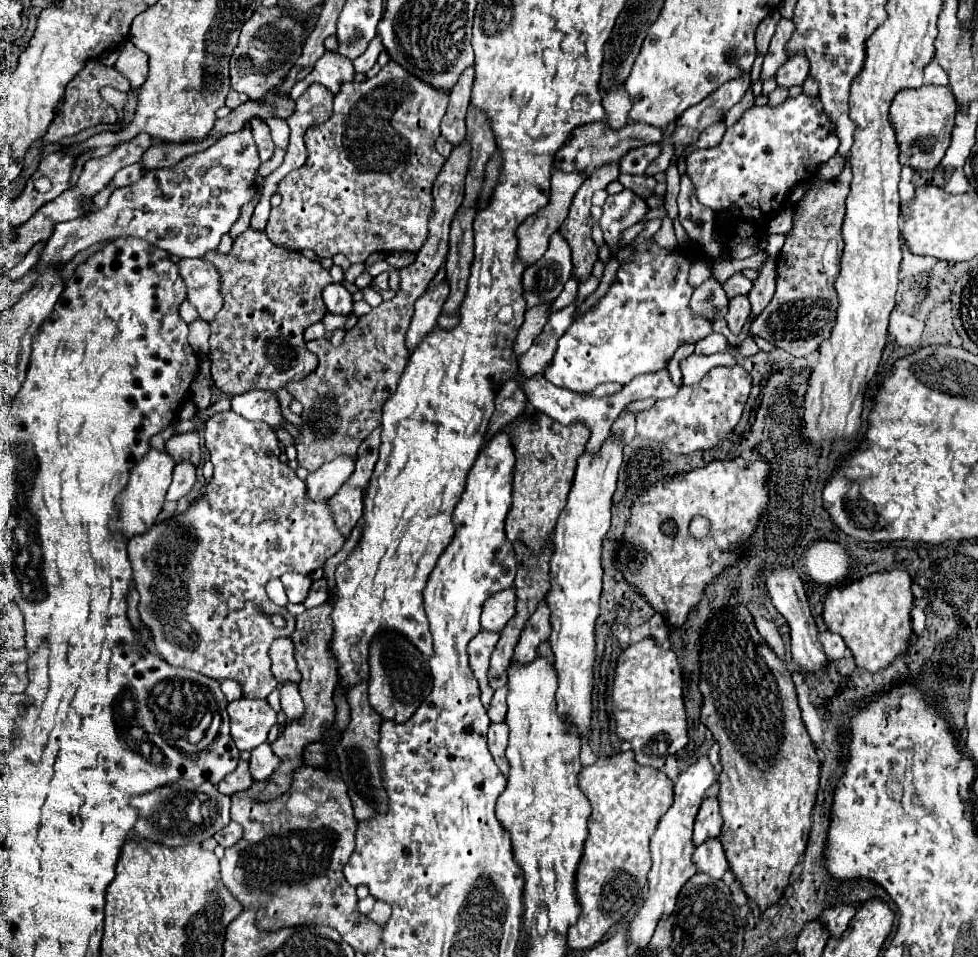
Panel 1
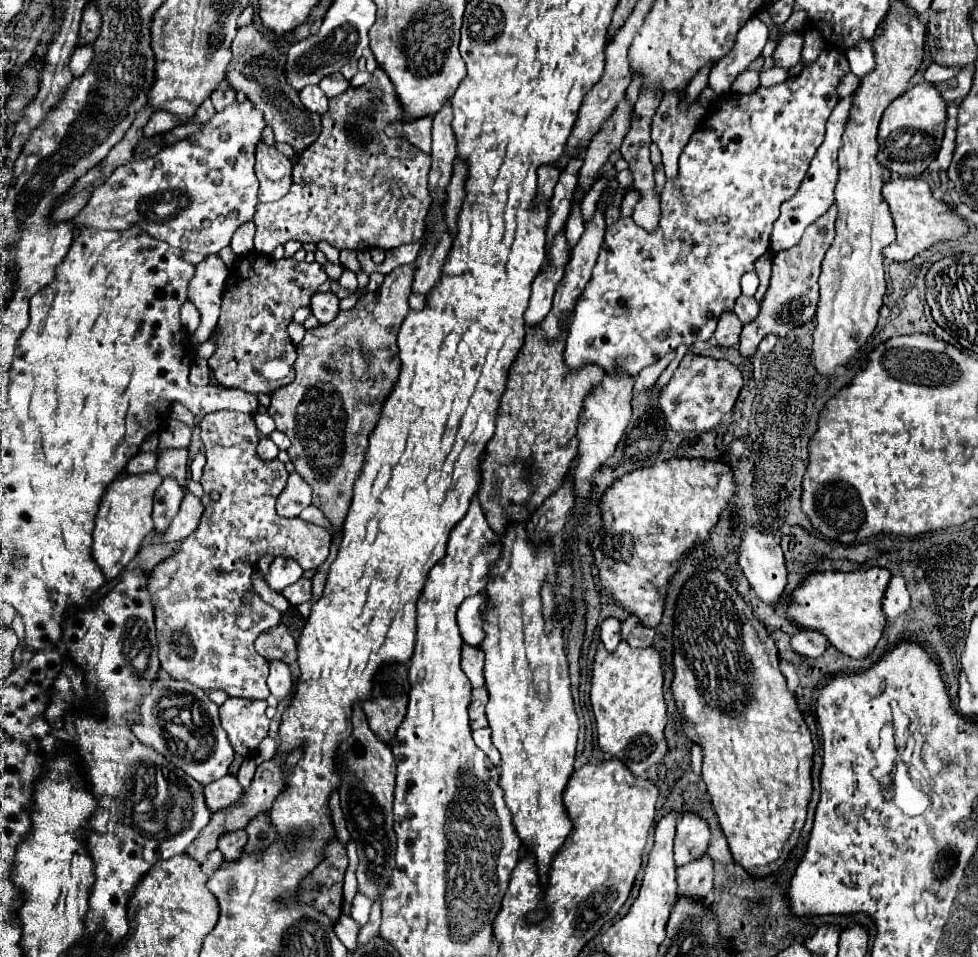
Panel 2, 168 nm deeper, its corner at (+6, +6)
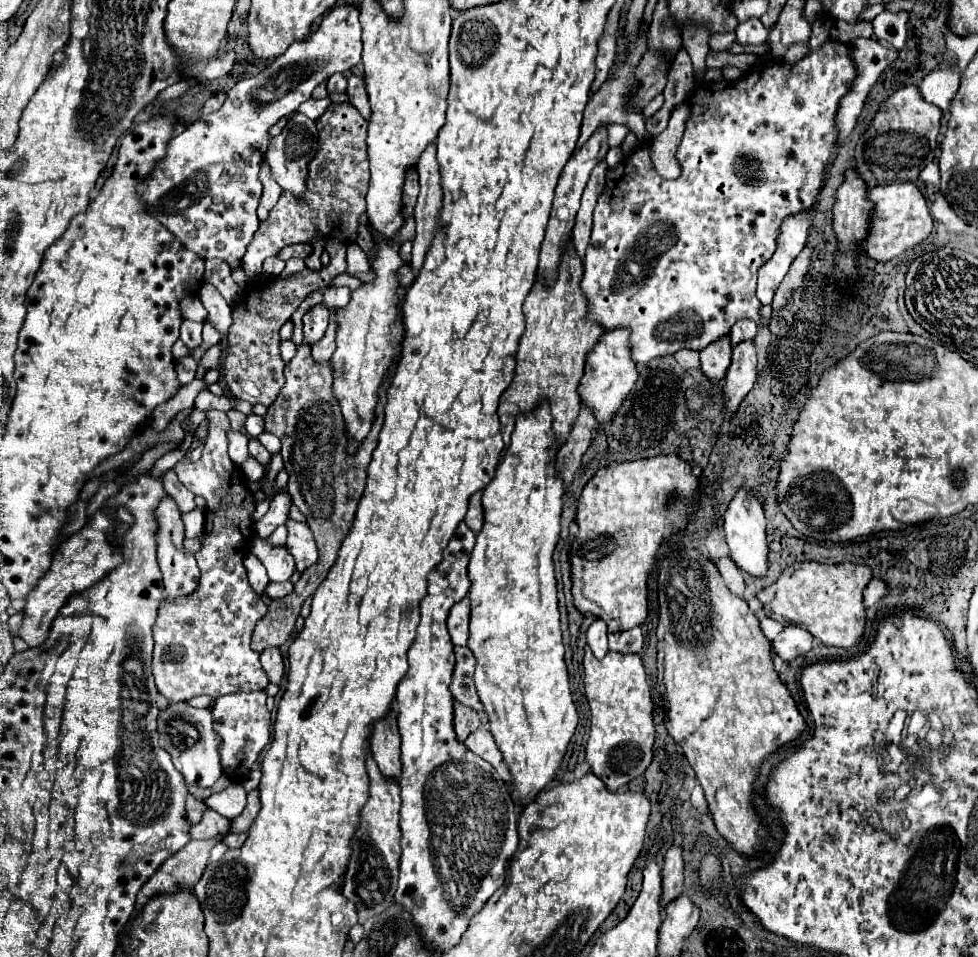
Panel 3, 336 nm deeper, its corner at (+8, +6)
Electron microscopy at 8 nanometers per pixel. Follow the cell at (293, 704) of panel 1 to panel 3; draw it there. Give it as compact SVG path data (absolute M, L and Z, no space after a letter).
M269 647L267 651L263 651L261 653L261 665L263 665L265 673L267 673L267 679L271 683L279 685L281 679L283 679L283 673L285 673L285 665L283 665L283 657L281 657L279 649Z

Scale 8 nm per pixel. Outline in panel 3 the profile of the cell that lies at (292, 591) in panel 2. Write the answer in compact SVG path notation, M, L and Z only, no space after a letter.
M291 581L281 583L281 585L279 583L269 583L267 585L267 597L271 597L271 599L283 599L291 593L293 593L293 583Z

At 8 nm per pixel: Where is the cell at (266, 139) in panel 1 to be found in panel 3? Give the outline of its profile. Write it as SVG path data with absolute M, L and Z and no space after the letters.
M267 161L261 163L261 171L259 171L259 179L263 183L263 197L261 197L261 203L257 207L257 216L261 221L267 219L267 213L273 209L273 205L279 201L281 197L281 187L277 185L277 181L273 179L271 175L271 167Z

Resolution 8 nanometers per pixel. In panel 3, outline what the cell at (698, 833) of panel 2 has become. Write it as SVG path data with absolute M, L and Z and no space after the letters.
M673 843L665 855L663 863L663 905L675 899L675 895L683 893L683 873L685 873L685 861L683 861L683 849L681 845Z

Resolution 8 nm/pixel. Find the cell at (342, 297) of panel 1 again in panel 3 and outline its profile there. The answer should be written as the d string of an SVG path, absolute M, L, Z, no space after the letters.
M323 303L315 305L313 309L309 309L305 313L305 317L303 317L303 325L305 325L303 327L303 331L305 331L303 341L311 343L311 345L317 343L323 337L325 329L327 329L327 323L329 323L329 309Z

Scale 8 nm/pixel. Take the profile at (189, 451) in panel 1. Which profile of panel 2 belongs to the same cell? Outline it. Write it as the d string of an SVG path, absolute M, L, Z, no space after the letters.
M167 449L159 453L157 473L161 477L173 477L187 493L187 449Z

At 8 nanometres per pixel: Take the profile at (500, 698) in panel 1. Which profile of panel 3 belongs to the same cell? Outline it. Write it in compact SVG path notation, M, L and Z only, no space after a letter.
M455 703L455 733L457 733L457 739L459 741L465 741L467 735L475 729L479 729L481 725L481 715L479 711L475 713L471 707L467 705L461 705L461 703Z

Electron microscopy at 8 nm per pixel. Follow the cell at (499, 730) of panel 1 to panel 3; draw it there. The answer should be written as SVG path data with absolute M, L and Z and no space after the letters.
M477 729L473 731L467 739L465 739L465 745L477 753L479 757L483 757L485 761L489 761L493 767L497 767L501 763L501 751L499 747L495 745L493 741L493 735L487 731L487 729Z

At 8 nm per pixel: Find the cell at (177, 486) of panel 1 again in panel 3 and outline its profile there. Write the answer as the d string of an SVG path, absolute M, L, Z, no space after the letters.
M165 495L157 509L155 509L155 519L159 523L159 529L155 533L157 539L157 561L163 573L163 585L165 585L165 597L179 597L179 595L189 595L197 589L199 585L199 567L195 563L193 553L183 549L183 521L181 521L181 511L171 495Z

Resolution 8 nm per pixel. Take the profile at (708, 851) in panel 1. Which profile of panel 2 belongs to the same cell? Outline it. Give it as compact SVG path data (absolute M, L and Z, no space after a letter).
M703 855L677 869L677 897L705 901L713 891L713 859Z

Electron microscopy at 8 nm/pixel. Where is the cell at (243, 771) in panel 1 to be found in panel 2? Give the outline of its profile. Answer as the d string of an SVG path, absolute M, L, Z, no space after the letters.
M225 775L225 777L217 779L215 783L209 783L203 789L203 795L205 795L205 805L209 807L209 811L215 813L215 811L233 807L239 801L241 785L239 785L237 777Z

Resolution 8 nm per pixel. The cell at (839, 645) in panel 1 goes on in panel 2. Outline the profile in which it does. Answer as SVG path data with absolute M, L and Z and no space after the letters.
M801 629L791 637L791 647L801 657L819 657L827 647L827 639L819 631Z

